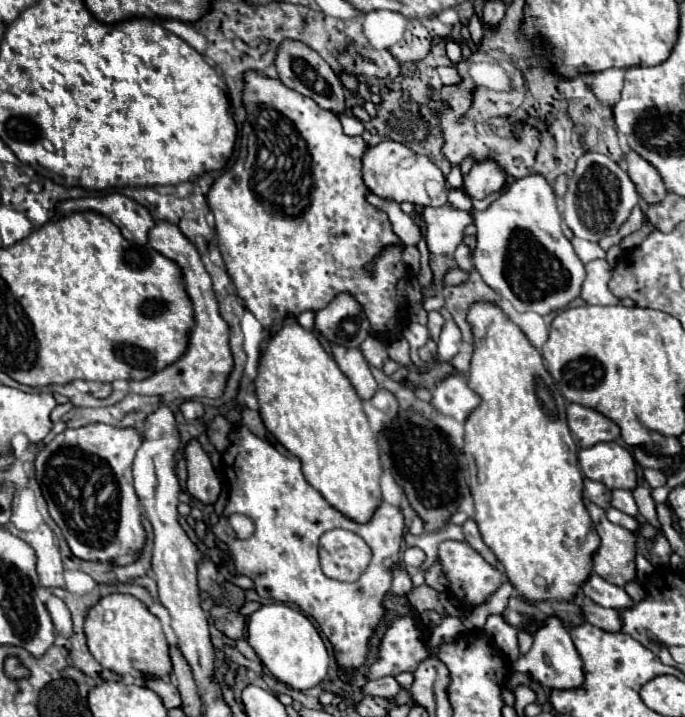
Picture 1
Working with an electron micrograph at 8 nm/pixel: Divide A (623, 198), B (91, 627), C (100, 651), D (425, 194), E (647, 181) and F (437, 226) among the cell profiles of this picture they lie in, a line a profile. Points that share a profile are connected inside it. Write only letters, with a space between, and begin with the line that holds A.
A
B C
D
E
F

